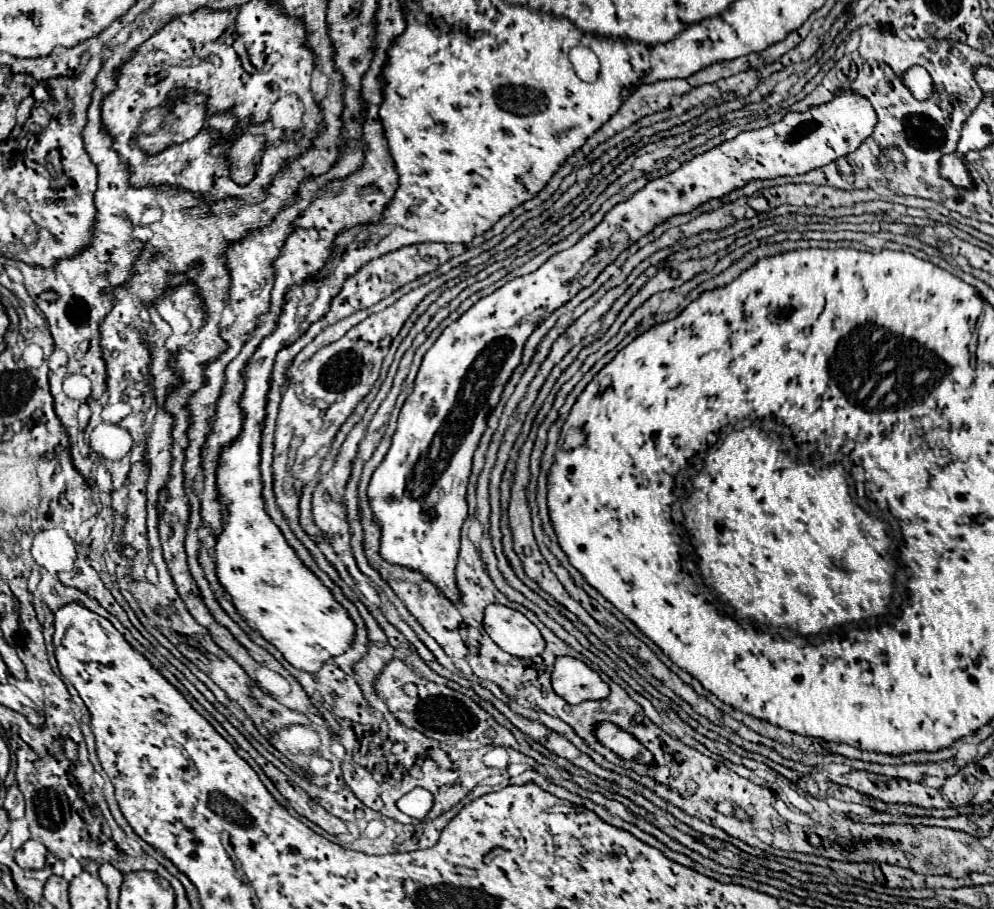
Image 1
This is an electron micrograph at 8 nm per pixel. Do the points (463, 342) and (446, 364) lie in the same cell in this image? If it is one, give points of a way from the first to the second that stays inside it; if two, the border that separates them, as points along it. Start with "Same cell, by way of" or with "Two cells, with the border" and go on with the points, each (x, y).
Same cell, by way of (454, 354)

